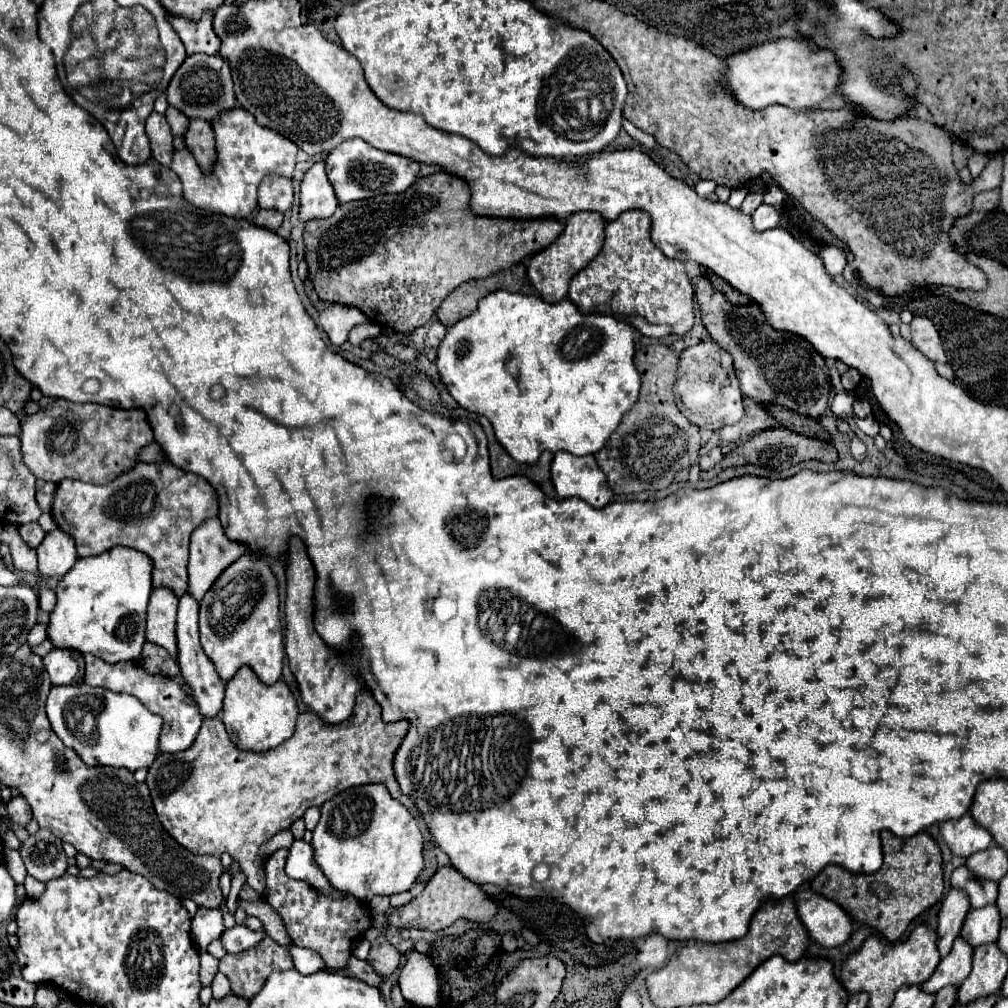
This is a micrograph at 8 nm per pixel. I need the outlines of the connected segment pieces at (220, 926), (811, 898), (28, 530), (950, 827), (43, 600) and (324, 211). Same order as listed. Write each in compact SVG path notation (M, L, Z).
M198 908L196 918L192 920L192 936L200 950L206 950L206 946L218 938L224 932L224 920L220 910L210 908Z
M802 890L794 894L800 920L804 922L812 940L820 946L844 944L852 934L852 918L836 902L814 894L812 890Z
M32 522L32 524L24 524L24 526L20 526L20 538L24 538L24 542L28 542L28 546L38 548L44 536L46 536L46 534L44 534L44 530L40 528L38 522Z
M964 814L964 818L942 822L940 826L942 838L950 846L950 850L958 856L968 858L974 852L986 850L992 842L992 836L988 830L982 830L978 822L970 814Z
M42 588L40 594L38 594L38 602L40 602L40 608L42 610L52 612L54 606L56 606L56 594L50 588Z
M316 162L302 178L300 184L300 210L298 218L308 222L310 218L328 218L338 208L334 188L330 186L324 164Z

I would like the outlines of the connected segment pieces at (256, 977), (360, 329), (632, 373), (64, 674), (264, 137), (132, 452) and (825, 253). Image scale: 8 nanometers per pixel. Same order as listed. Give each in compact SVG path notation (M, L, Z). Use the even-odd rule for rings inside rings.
M266 936L258 946L240 954L226 954L220 960L220 972L230 980L230 992L240 998L252 998L260 992L266 978L276 970L294 968L288 948Z
M364 322L364 324L358 324L352 332L350 332L350 344L354 344L354 346L360 346L364 340L372 340L372 338L376 338L376 336L380 336L382 334L382 328L378 326L378 324L374 324L374 322Z
M504 290L492 292L486 298L482 298L476 312L458 320L454 326L450 326L446 330L446 336L442 338L442 342L438 346L436 366L438 366L440 380L444 382L444 386L452 394L452 398L468 412L486 416L490 420L490 424L494 426L498 442L508 450L508 454L512 454L514 460L526 462L526 464L534 464L544 450L550 450L550 452L566 450L576 456L596 454L606 444L610 434L618 428L622 416L634 406L634 402L638 400L638 394L640 394L640 374L634 368L634 328L630 324L620 322L612 316L602 316L602 314L584 316L570 300L562 300L558 304L548 304L540 296L510 294Z
M54 648L44 656L44 666L54 686L70 686L80 684L84 680L82 654L76 650Z
M234 106L228 114L220 114L220 118L212 122L212 130L216 138L216 162L210 172L200 168L188 148L174 152L170 168L182 180L184 198L190 204L234 218L246 218L258 208L256 190L266 174L292 176L298 146L274 130L264 130L264 126L256 124L252 114L248 114L242 106Z
M54 400L48 408L26 416L20 422L20 440L22 440L22 456L24 464L34 472L36 478L48 480L58 484L64 478L74 478L90 484L106 484L114 480L124 470L132 468L136 464L136 454L150 444L152 428L146 420L144 410L132 408L132 410L114 410L100 404L74 404L68 400Z
M824 246L820 250L820 258L824 260L824 266L828 272L842 272L846 266L846 254L836 246Z

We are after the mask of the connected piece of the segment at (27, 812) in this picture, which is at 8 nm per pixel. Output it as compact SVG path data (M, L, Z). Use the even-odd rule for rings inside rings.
M12 796L6 806L8 806L8 814L12 816L12 820L16 824L26 826L32 820L32 810L30 810L30 806L28 806L24 796Z

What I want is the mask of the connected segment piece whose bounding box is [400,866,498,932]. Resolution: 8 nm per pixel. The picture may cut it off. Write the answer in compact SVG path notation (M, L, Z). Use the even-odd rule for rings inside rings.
M452 866L438 868L436 874L428 880L426 888L418 898L408 902L400 908L400 928L420 928L420 930L444 930L456 920L468 920L468 922L488 922L496 914L496 902L486 898L486 894L480 890L478 884L466 880L458 870Z

